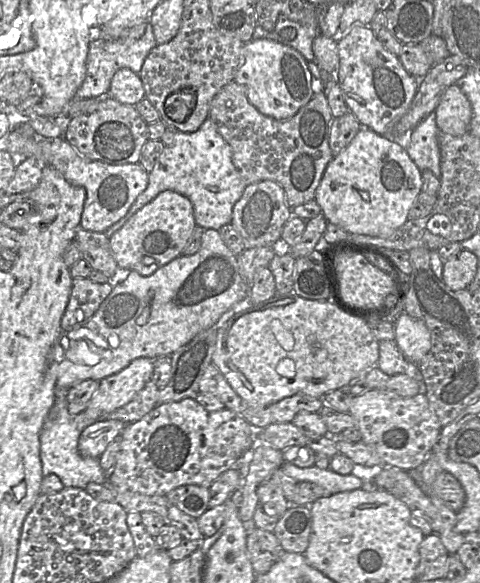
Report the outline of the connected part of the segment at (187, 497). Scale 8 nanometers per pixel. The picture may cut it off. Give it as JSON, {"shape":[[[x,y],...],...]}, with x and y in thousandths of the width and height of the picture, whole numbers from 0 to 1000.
{"shape":[[[415,832],[375,834],[346,847],[346,852],[379,878],[408,890],[435,873],[438,840]]]}

